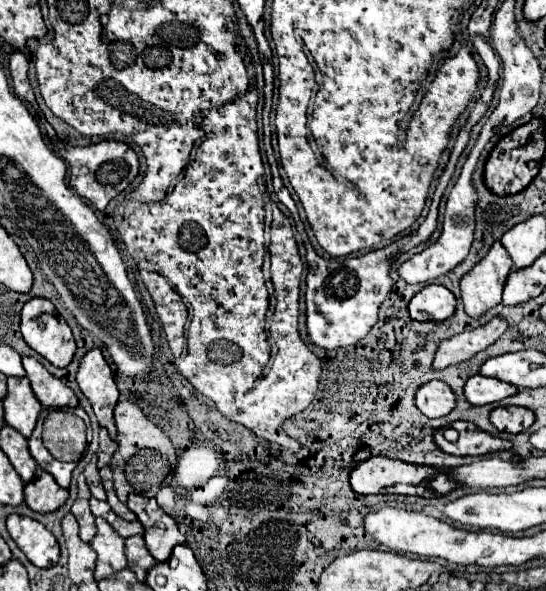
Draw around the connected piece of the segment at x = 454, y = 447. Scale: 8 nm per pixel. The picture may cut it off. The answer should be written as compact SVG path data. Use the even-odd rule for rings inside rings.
M460 420L460 422L454 422L452 428L456 428L460 432L460 438L456 442L448 442L444 438L444 428L436 430L436 434L434 434L434 440L436 440L438 448L448 452L448 454L454 454L454 456L482 456L482 454L492 454L492 452L512 448L510 440L496 438L496 436L480 430L472 422L462 422Z

